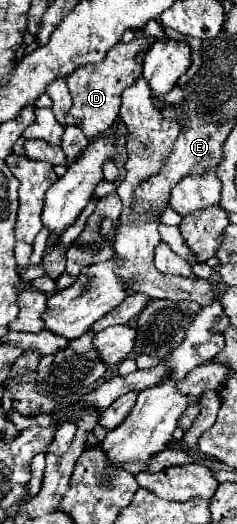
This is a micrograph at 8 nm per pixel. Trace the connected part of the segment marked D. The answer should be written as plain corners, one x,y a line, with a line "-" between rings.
136,38
132,42
118,42
116,46
108,50
106,58
100,64
84,64
82,68
76,68
66,78
68,90
74,100
72,108
68,110
66,124
80,126
86,138
94,138
102,134
104,130
108,130
118,116
122,90
134,84
142,76
142,60
150,48
152,48
152,42
146,38

